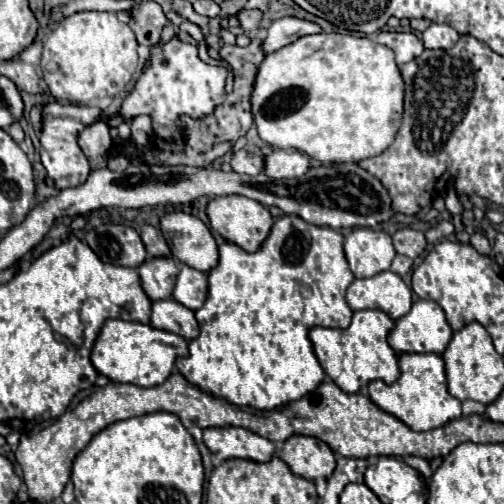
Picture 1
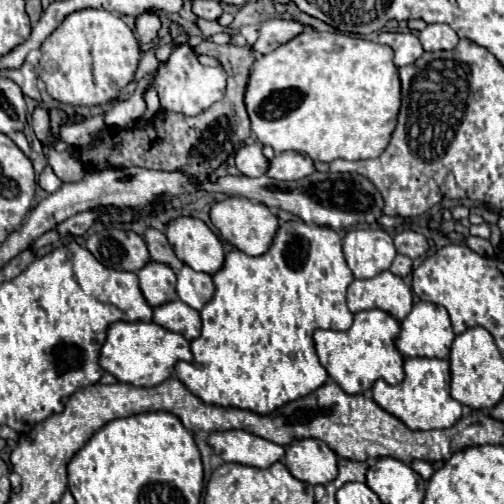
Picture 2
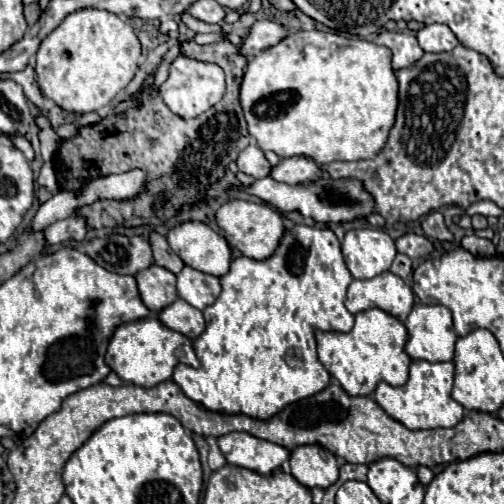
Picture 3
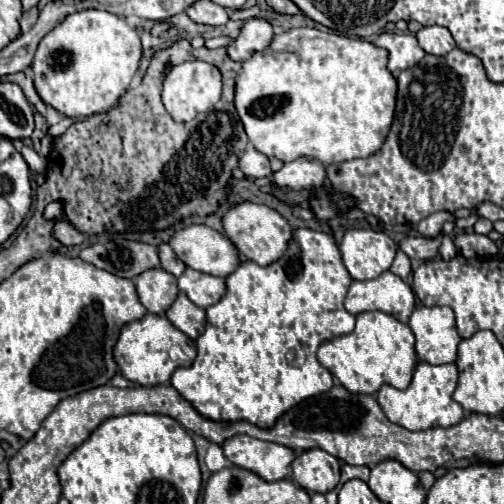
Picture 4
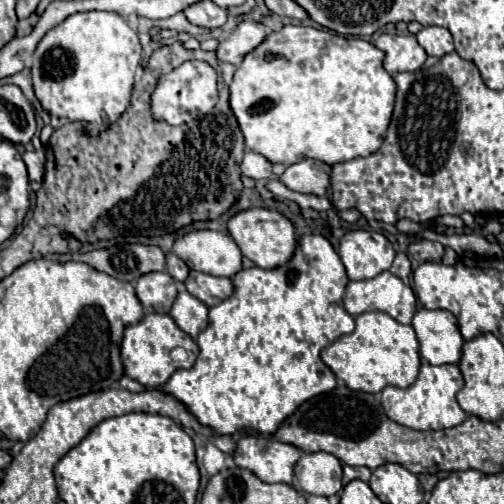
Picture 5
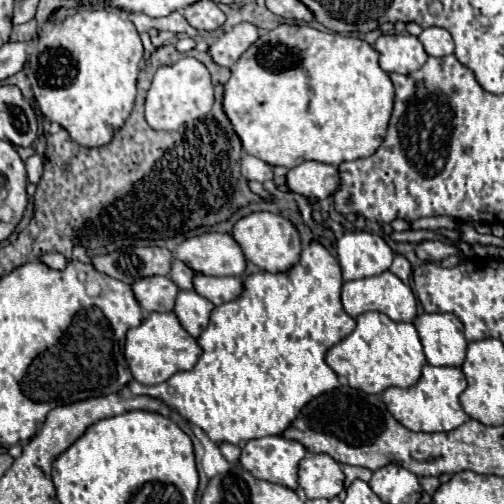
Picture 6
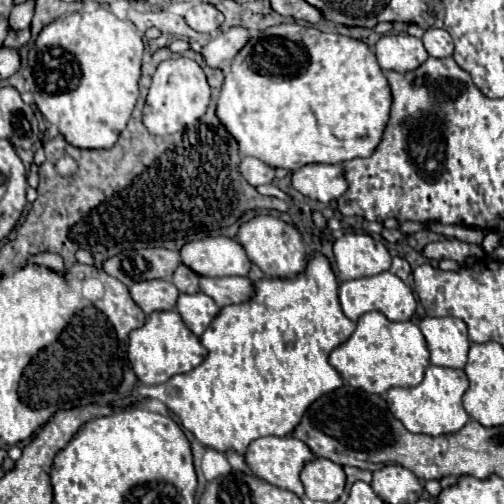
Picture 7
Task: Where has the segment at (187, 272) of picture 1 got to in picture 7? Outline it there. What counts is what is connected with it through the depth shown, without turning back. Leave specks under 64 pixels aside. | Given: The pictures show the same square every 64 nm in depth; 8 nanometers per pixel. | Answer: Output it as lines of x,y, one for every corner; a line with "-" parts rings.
200,278
200,290
216,300
218,306
248,302
254,294
254,282
250,278

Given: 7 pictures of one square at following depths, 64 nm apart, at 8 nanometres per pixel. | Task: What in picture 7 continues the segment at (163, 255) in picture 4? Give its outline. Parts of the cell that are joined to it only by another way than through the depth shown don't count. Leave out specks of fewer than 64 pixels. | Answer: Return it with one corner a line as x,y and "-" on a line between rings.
184,264
176,270
176,276
172,278
172,282
184,294
198,294
200,292
200,276

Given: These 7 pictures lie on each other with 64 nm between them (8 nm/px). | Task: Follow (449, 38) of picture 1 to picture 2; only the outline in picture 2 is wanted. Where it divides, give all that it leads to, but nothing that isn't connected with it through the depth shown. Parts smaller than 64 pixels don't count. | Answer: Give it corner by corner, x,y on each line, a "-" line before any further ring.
428,24
420,34
420,44
424,50
452,50
458,44
456,32
448,24

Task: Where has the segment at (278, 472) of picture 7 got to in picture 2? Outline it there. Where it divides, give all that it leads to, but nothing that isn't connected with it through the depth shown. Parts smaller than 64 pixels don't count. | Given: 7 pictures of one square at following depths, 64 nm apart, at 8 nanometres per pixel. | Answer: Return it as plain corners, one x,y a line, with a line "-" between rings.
244,430
214,432
208,436
208,444
224,462
236,462
252,468
266,470
274,462
284,460
282,446

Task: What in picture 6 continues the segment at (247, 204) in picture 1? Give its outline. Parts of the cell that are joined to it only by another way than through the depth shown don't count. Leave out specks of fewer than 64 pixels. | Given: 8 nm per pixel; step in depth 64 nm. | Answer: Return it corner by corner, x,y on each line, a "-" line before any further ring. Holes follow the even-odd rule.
254,212
252,216
238,220
232,236
240,244
246,260
254,262
264,272
270,272
270,274
288,272
290,268
294,268
300,262
302,244
300,244
298,230
294,228
294,224
290,220
276,216
272,212
-
260,214
264,214
264,216
260,216

